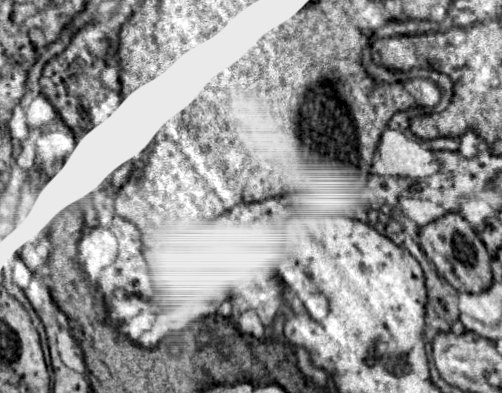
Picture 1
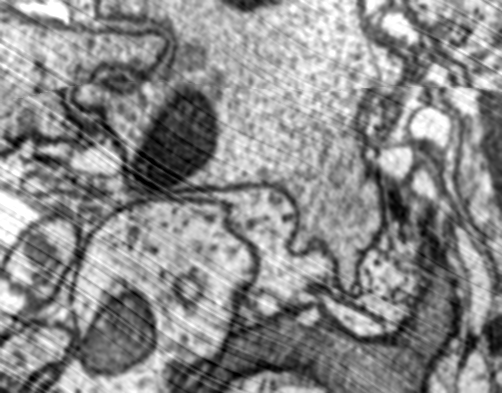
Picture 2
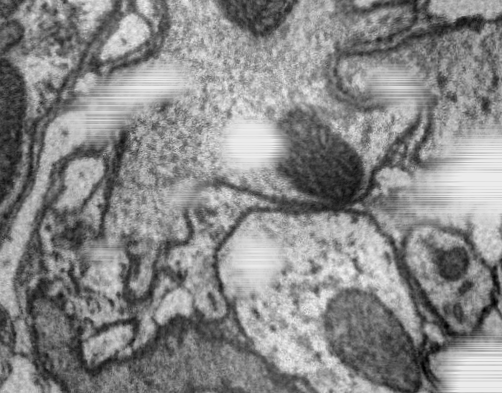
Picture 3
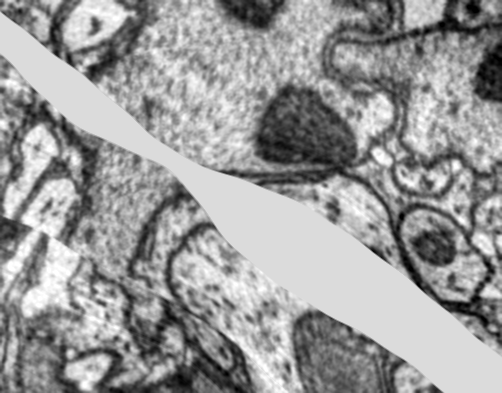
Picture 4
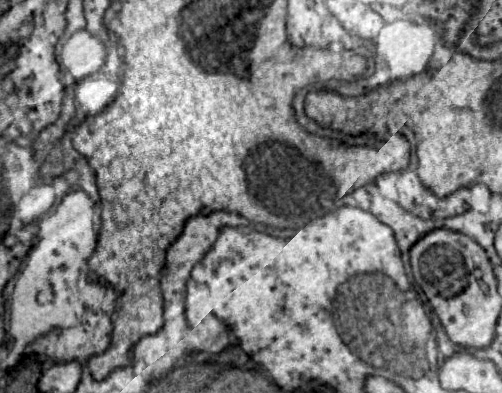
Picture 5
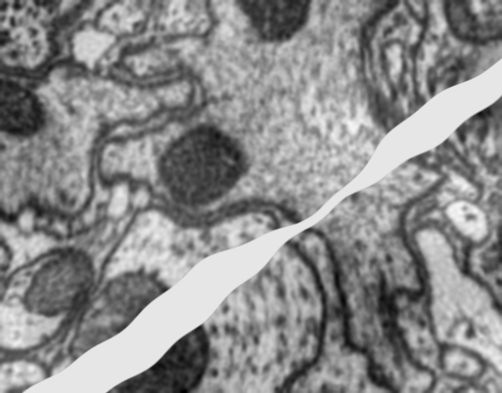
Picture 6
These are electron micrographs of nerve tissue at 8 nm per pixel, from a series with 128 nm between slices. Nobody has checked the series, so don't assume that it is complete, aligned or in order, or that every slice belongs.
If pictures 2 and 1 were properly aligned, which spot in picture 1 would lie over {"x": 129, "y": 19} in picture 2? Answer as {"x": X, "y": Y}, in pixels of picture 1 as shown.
{"x": 400, "y": 38}

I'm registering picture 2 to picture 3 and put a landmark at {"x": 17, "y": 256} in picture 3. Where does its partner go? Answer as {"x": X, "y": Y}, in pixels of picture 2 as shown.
{"x": 466, "y": 272}

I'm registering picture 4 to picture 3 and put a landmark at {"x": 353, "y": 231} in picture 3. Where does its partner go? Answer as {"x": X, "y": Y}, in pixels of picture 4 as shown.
{"x": 358, "y": 190}

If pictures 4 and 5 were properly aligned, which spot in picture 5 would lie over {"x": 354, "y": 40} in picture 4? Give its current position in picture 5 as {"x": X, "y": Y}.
{"x": 341, "y": 77}

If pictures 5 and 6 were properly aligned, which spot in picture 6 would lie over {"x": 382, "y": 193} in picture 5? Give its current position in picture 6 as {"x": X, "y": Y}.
{"x": 125, "y": 183}

